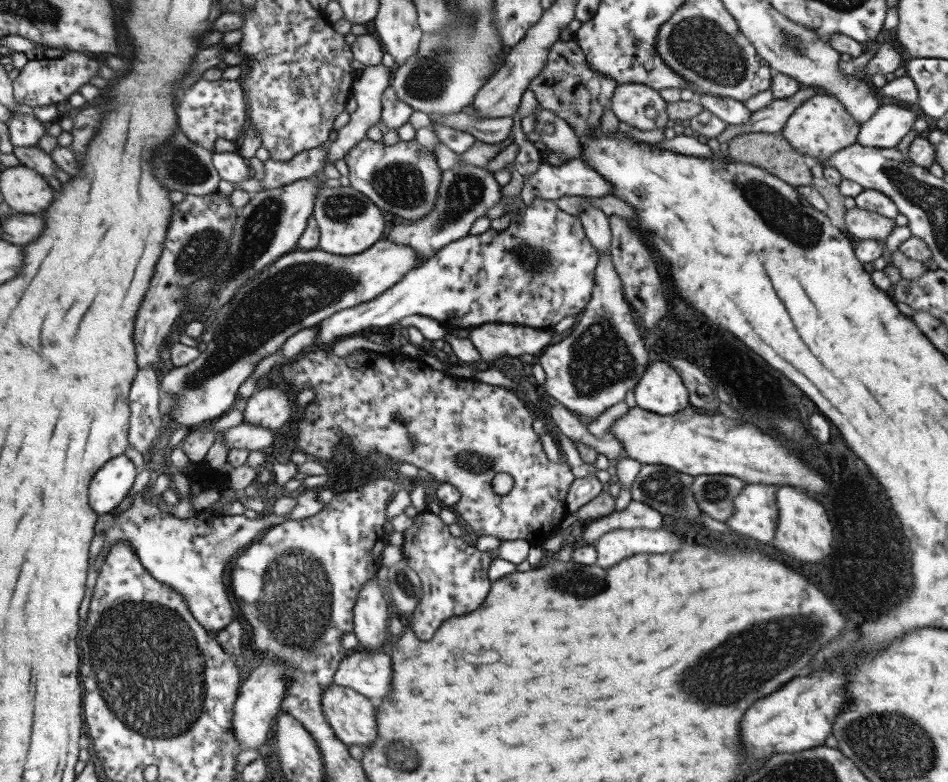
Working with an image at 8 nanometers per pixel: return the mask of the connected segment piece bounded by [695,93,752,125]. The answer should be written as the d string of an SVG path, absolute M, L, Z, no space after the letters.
M695 93L695 99L701 106L720 118L728 125L743 125L752 116L752 112L742 103L732 98L716 98L708 93Z

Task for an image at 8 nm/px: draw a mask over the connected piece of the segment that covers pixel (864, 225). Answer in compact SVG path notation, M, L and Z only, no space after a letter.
M850 206L844 215L844 222L847 226L847 234L854 241L870 239L886 241L895 227L894 219L888 219L880 214Z

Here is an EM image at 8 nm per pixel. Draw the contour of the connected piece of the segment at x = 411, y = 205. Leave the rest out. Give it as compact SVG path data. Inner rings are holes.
M368 138L360 141L344 158L349 166L352 188L365 194L380 211L390 212L396 219L416 221L432 213L436 205L442 170L435 154L424 152L415 139L386 146Z

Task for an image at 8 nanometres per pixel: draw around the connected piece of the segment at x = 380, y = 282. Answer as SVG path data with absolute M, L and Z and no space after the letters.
M387 237L380 239L363 253L352 256L330 254L318 248L290 251L276 262L270 263L256 278L246 281L246 284L236 291L236 296L225 304L226 310L216 324L216 336L220 338L210 342L210 346L216 342L212 348L214 356L199 356L186 366L174 367L164 374L160 382L161 392L177 396L177 405L169 412L169 416L190 429L222 417L234 406L238 388L254 372L260 361L281 350L286 340L299 330L316 326L340 310L374 300L392 288L407 272L422 263L415 254L417 252L411 246L398 244Z

